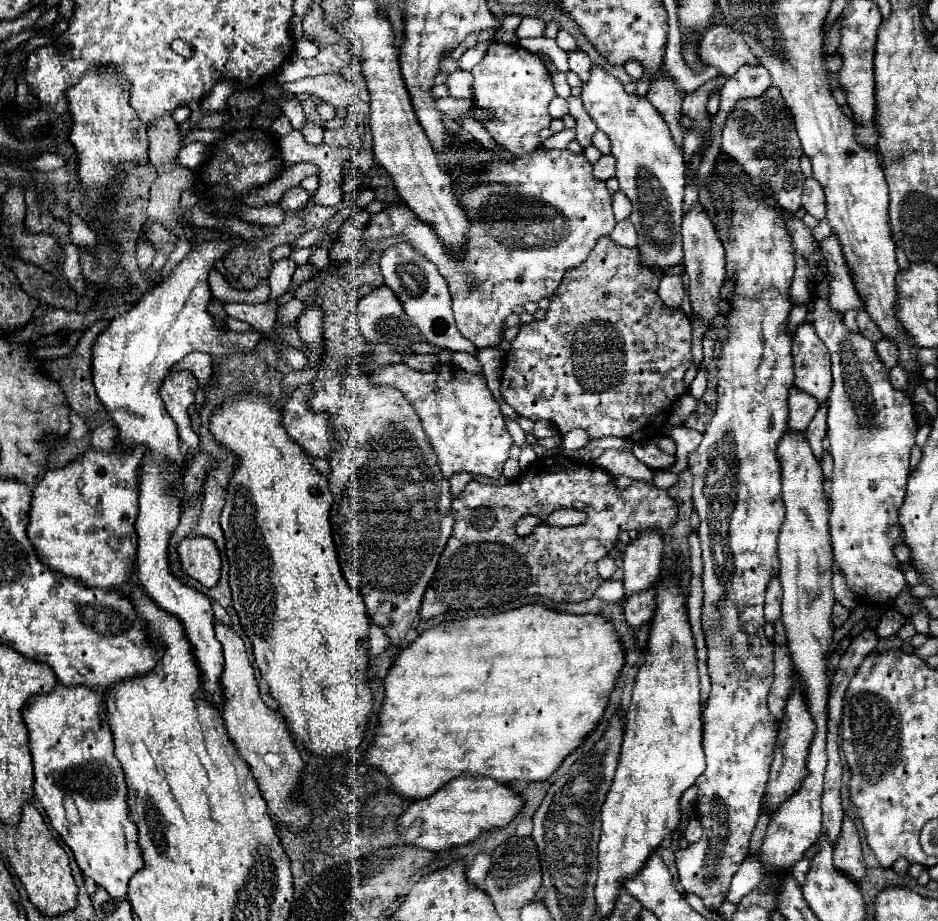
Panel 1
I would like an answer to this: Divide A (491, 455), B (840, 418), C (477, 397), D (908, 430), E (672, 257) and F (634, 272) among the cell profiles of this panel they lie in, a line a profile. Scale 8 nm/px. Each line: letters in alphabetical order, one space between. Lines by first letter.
A C
B D
E
F

